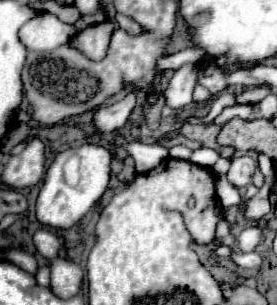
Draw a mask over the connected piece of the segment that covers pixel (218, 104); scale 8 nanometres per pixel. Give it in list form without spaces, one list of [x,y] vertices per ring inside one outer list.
[[[223,94],[215,99],[210,107],[210,113],[202,120],[191,117],[187,119],[187,123],[196,124],[208,124],[213,121],[226,107],[238,105],[236,102],[235,94]]]

